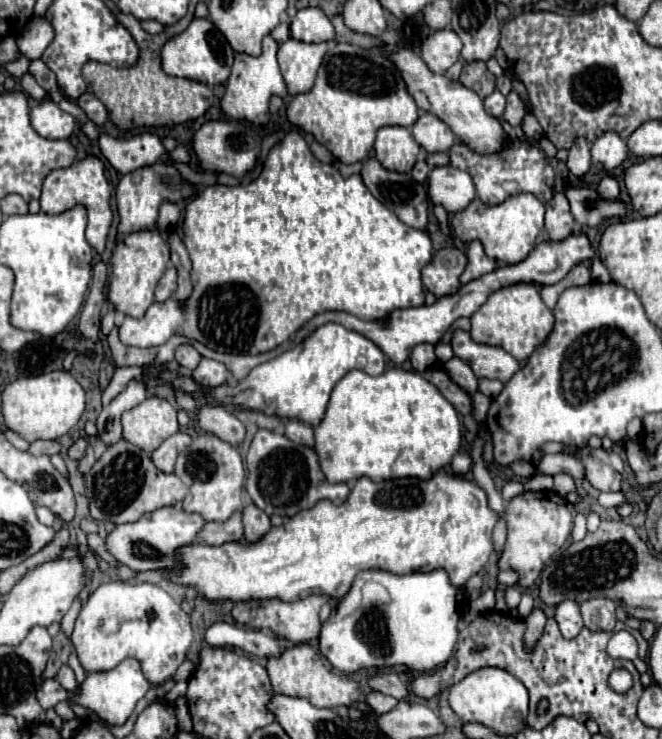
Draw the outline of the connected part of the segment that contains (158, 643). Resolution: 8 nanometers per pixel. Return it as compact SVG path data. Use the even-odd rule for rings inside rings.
M101 584L83 604L77 616L71 642L85 672L101 672L115 668L125 658L137 658L143 666L145 678L151 686L163 684L175 674L179 664L187 658L193 630L189 614L155 584Z

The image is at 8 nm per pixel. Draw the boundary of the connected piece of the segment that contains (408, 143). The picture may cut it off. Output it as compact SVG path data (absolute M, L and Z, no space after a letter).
M385 126L377 132L375 158L387 170L409 172L417 160L419 146L413 140L411 132L403 126Z

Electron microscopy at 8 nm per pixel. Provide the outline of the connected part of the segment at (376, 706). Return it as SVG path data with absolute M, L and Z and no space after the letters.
M373 692L373 694L367 696L367 704L369 704L373 714L385 714L385 712L389 712L389 710L393 710L397 706L397 700L393 696Z

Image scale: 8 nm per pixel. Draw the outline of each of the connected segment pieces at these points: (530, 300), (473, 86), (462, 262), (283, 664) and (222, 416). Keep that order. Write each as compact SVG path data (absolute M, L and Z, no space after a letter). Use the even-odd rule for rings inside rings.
M513 284L493 292L487 302L471 316L471 338L481 344L501 346L519 362L525 362L541 348L553 330L553 312L543 304L535 284Z
M469 62L469 64L463 68L459 82L461 82L465 88L477 92L479 98L483 98L483 100L495 90L495 76L487 70L485 62Z
M443 248L433 262L423 268L423 286L437 298L455 294L461 288L459 276L467 266L467 256L457 248Z
M309 644L287 648L279 658L269 658L267 660L267 672L269 672L269 680L271 680L271 686L273 686L275 694L305 698L317 708L351 706L361 696L359 684L345 674L333 672L327 666L327 662Z
M221 404L201 406L197 410L197 422L205 432L215 434L217 438L229 444L237 444L245 436L245 426L231 412L227 412Z

